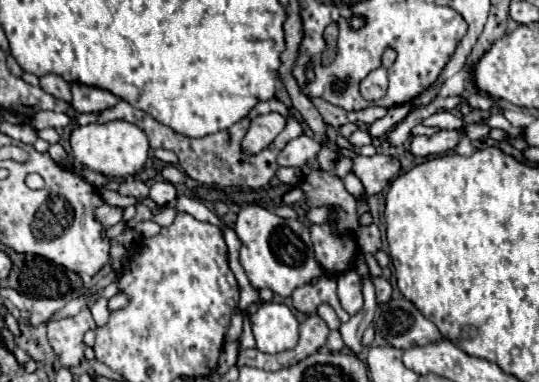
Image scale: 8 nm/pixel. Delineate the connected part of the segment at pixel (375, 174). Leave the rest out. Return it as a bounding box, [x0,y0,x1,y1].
[337,147,401,195]

